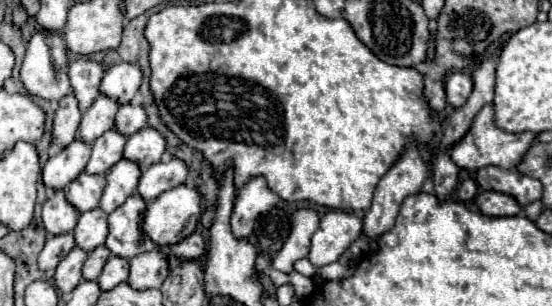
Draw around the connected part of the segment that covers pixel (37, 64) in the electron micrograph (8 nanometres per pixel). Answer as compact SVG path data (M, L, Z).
M38 31L32 35L20 69L20 79L32 95L40 95L50 101L60 101L66 93L72 91L68 79L68 47L58 31Z

